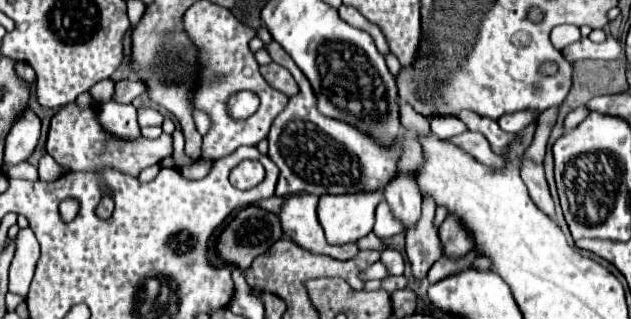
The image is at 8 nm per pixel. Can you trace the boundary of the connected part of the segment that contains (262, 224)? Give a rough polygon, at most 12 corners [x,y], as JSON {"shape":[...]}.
{"shape":[[241,209],[219,235],[217,251],[249,267],[283,237],[279,215]]}

